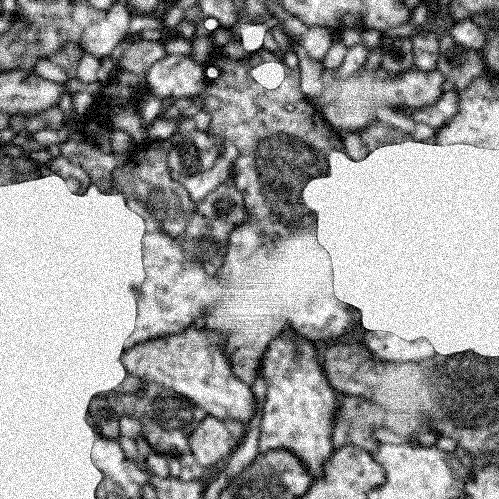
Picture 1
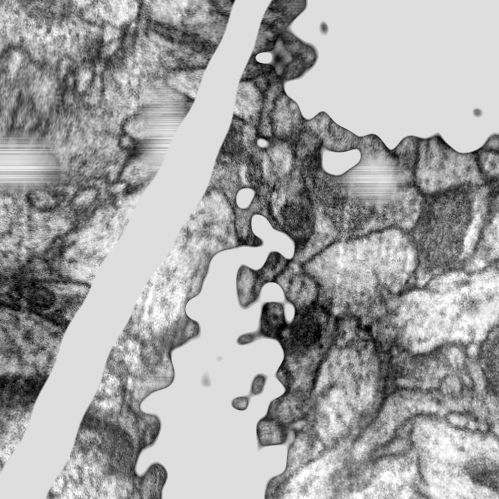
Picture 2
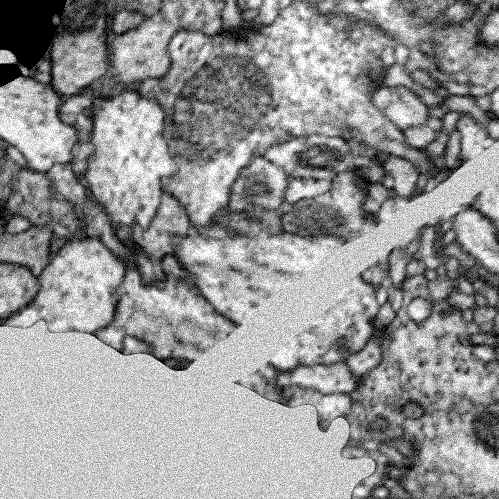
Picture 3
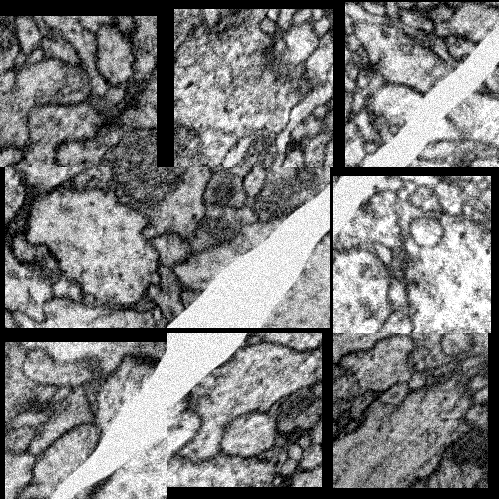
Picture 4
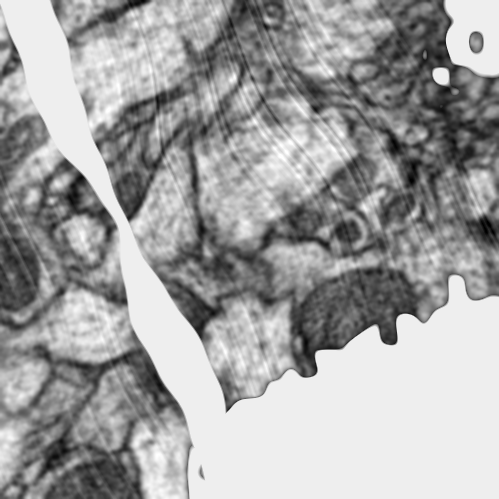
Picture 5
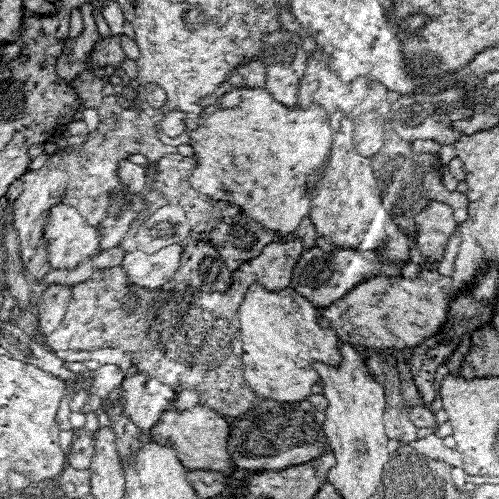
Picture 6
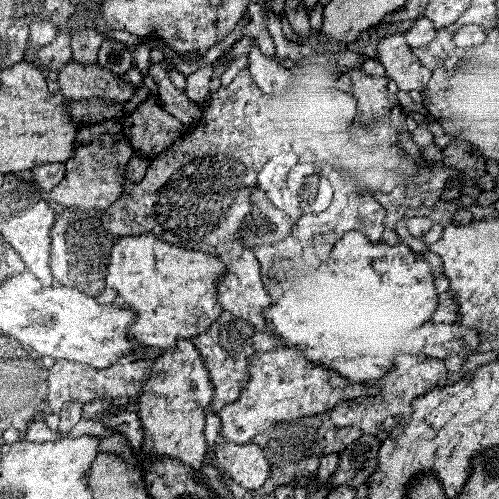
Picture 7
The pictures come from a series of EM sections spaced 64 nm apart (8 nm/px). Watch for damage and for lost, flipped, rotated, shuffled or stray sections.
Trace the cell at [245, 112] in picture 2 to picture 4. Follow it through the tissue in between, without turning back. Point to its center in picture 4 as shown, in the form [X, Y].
[301, 42]

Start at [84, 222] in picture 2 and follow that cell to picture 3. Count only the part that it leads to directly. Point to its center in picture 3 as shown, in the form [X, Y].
[283, 278]

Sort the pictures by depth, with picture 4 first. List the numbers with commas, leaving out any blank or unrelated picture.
4, 3, 5, 1, 7, 6, 2

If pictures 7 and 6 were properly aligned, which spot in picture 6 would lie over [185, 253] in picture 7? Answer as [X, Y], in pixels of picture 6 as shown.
[247, 333]

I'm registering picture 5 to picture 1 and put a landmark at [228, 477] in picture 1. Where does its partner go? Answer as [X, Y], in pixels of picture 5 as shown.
[39, 250]

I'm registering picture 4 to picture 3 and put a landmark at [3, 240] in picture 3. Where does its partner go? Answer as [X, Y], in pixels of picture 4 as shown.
[52, 425]

